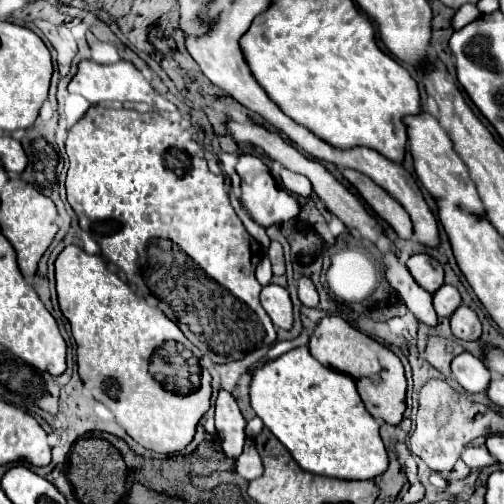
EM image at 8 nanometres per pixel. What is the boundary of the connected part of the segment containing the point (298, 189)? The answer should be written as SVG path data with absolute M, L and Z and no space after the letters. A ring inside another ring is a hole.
M282 168L280 180L282 180L282 184L286 186L286 190L290 190L290 192L294 192L294 194L310 196L310 192L312 192L312 184L310 184L308 178L302 176L302 174L296 174L296 172L290 172L290 170Z

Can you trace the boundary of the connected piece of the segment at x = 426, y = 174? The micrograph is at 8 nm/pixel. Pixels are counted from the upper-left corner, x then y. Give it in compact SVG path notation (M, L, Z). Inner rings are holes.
M418 112L414 116L406 116L404 124L406 124L406 132L408 132L408 142L410 142L410 152L414 158L416 176L420 178L424 188L434 198L446 198L450 202L456 202L458 206L462 206L470 214L476 214L478 218L482 218L484 206L482 206L480 196L476 192L476 184L470 178L462 158L456 154L454 144L448 138L446 130L440 126L440 122L428 112Z

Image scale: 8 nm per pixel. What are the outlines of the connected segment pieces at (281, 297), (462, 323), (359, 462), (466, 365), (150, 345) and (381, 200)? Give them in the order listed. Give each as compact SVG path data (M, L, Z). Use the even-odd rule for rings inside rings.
M268 284L262 288L260 304L266 310L266 314L272 318L276 328L292 328L292 300L286 288L278 284Z
M460 304L458 310L450 316L450 324L452 324L452 332L454 332L456 338L462 338L462 340L480 340L482 324L480 324L476 312L470 306Z
M306 346L292 348L252 372L250 404L306 472L344 480L372 480L388 468L378 422L364 408L352 378L318 364Z
M462 352L452 360L452 376L468 392L482 392L490 384L490 372L484 362L470 352Z
M66 246L66 248L58 254L58 258L56 258L56 292L58 292L58 304L60 304L60 310L62 310L62 314L66 316L66 320L70 322L72 338L74 338L74 342L76 342L78 374L80 374L84 386L92 392L92 396L94 396L96 400L100 400L102 404L106 404L106 406L112 410L112 414L116 416L116 422L118 422L118 424L126 430L126 434L128 434L130 438L134 438L140 446L144 446L144 448L148 448L148 450L152 450L152 452L160 452L160 454L172 454L172 452L184 450L184 448L192 442L192 438L194 438L194 434L196 434L198 422L202 420L202 416L204 416L204 414L208 412L208 408L210 408L210 398L212 398L212 378L210 378L210 376L202 376L202 374L206 374L208 370L200 366L198 352L196 352L194 346L190 346L190 342L186 342L186 336L182 334L182 330L180 330L170 318L166 318L166 314L164 314L160 308L150 306L144 298L138 298L138 296L130 290L130 286L128 286L126 282L122 282L114 272L110 272L110 270L106 268L106 262L104 262L102 256L86 254L86 252L84 252L82 248L78 248L78 246ZM170 376L186 376L184 380L188 380L188 384L182 384L180 378L178 378L176 388L178 388L180 394L188 394L188 396L180 396L180 394L170 392ZM190 376L202 376L202 378L200 378L200 388L198 388L196 392L192 392L192 388L194 388L194 378L190 378Z
M344 168L342 174L362 194L362 198L372 206L372 210L380 218L384 218L396 230L396 234L400 238L406 238L406 240L412 238L412 222L410 222L410 216L400 206L400 202L396 198L392 198L386 190L382 190L378 184L374 184L368 176L364 176L360 172L354 172L354 170Z

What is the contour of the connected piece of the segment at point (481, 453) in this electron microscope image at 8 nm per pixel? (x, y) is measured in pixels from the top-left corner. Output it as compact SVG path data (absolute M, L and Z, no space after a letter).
M468 446L468 448L462 452L462 460L464 460L464 464L470 466L470 468L484 468L484 466L496 464L496 460L492 460L492 456L488 456L488 450L486 450L484 446L480 446L480 448Z

